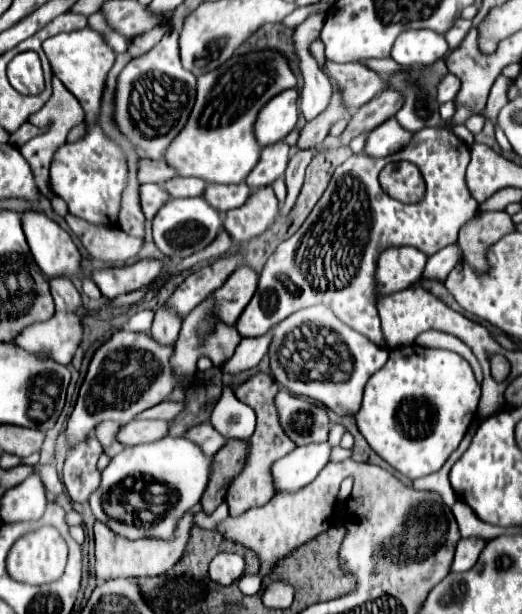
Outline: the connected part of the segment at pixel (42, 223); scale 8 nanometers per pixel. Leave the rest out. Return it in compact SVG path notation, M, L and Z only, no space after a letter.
M30 209L22 213L22 229L34 261L46 277L66 275L74 279L80 275L80 253L72 237L54 219Z

